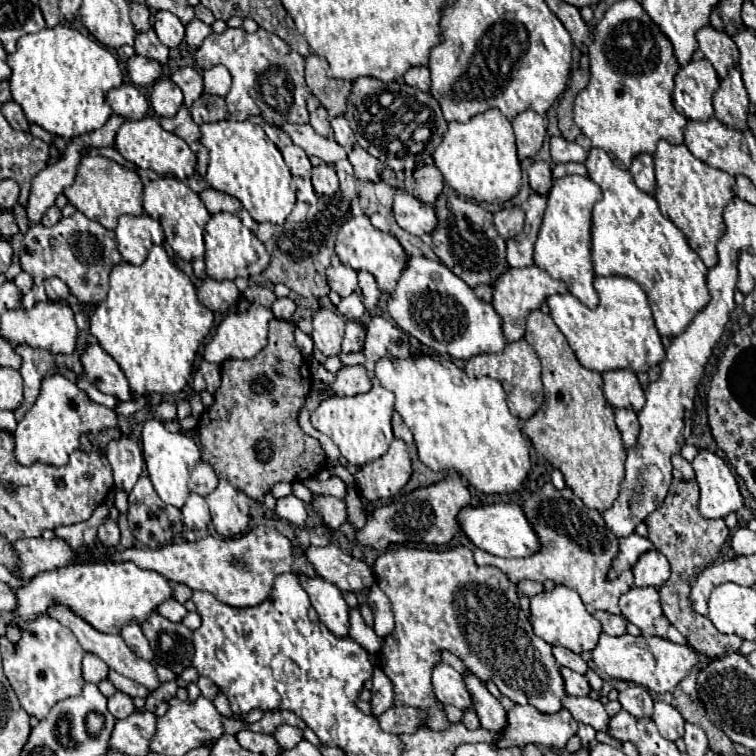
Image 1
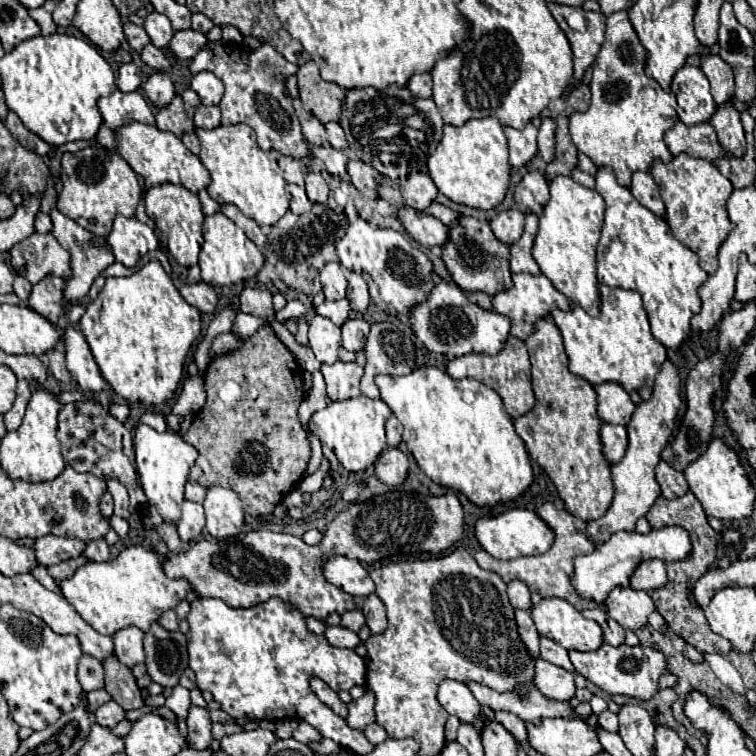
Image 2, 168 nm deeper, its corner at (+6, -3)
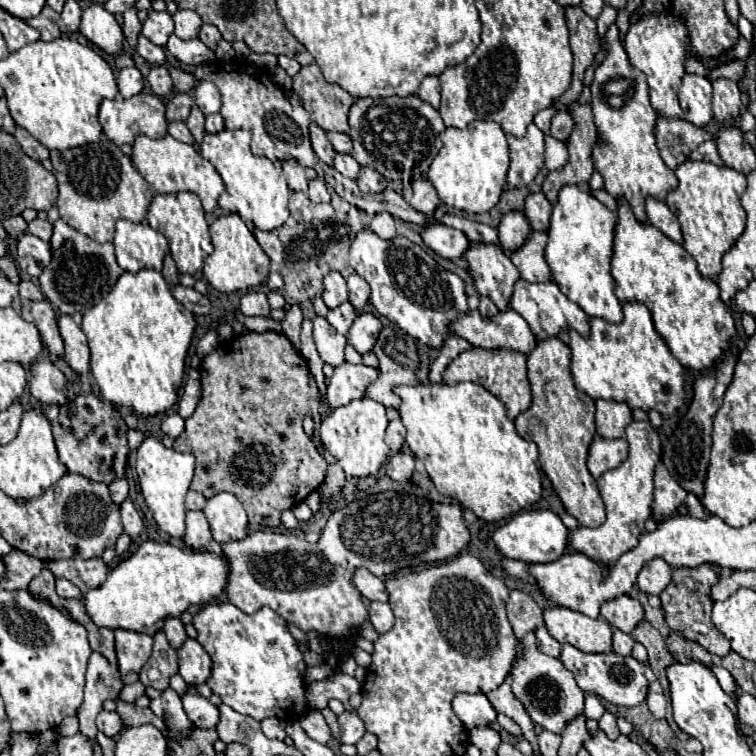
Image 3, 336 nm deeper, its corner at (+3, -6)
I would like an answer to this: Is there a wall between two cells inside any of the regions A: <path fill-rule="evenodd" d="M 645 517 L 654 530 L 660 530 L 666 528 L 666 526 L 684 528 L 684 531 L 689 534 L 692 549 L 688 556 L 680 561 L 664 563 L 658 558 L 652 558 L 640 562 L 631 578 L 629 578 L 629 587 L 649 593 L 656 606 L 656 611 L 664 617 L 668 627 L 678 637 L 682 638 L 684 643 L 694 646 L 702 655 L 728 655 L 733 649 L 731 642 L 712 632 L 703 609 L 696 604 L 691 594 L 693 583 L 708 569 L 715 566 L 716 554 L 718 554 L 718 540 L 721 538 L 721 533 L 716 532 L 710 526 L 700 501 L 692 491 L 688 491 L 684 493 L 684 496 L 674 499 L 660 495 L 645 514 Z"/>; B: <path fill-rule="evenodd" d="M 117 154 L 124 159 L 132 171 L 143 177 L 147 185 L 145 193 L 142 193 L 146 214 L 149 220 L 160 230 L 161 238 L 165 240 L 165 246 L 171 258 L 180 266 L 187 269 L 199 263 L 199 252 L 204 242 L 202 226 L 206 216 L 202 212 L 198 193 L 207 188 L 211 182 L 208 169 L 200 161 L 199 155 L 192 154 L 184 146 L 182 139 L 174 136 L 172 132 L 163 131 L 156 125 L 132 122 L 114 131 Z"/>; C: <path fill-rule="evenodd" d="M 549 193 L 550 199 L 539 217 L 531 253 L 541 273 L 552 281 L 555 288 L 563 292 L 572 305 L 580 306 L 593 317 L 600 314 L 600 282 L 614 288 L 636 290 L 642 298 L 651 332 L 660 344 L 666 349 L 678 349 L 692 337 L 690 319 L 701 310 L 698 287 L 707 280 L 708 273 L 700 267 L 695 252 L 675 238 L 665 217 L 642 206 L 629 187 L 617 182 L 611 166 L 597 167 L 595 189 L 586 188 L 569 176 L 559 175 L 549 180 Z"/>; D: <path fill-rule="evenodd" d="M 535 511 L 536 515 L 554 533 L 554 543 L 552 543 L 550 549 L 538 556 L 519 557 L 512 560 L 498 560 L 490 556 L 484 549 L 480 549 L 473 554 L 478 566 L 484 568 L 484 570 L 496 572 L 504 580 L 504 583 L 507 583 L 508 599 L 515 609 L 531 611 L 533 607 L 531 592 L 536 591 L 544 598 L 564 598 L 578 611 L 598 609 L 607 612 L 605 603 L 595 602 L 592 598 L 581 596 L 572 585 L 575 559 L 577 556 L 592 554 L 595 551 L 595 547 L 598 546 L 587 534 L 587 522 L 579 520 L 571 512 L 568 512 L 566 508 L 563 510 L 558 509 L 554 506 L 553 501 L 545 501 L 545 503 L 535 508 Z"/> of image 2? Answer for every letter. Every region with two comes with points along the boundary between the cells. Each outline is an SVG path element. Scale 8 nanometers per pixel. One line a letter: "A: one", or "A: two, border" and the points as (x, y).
A: two, border (666, 563), (667, 581), (661, 587), (648, 592)
B: two, border (147, 187), (164, 181), (170, 181), (172, 183), (180, 183), (196, 195)
C: two, border (594, 189), (601, 195), (604, 202), (604, 216), (595, 250), (595, 274), (600, 281)
D: two, border (507, 583), (512, 579), (519, 579), (531, 591)

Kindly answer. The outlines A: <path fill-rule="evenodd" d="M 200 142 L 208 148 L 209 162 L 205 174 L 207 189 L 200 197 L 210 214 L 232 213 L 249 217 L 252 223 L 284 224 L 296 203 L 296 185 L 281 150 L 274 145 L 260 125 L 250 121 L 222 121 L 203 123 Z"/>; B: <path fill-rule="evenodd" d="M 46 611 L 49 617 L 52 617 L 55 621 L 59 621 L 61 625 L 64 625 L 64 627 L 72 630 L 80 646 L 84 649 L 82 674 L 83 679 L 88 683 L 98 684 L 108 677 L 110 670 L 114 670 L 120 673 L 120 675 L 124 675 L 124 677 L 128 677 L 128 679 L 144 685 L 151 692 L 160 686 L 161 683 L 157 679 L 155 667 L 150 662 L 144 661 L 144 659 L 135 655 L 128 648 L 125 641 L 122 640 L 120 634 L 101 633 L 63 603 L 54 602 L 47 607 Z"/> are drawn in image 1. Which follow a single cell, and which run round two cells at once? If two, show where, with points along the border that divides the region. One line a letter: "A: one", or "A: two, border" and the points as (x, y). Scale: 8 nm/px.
A: two, border (208, 186), (231, 194), (242, 205), (242, 209), (248, 216)
B: two, border (85, 652), (93, 652), (110, 669)

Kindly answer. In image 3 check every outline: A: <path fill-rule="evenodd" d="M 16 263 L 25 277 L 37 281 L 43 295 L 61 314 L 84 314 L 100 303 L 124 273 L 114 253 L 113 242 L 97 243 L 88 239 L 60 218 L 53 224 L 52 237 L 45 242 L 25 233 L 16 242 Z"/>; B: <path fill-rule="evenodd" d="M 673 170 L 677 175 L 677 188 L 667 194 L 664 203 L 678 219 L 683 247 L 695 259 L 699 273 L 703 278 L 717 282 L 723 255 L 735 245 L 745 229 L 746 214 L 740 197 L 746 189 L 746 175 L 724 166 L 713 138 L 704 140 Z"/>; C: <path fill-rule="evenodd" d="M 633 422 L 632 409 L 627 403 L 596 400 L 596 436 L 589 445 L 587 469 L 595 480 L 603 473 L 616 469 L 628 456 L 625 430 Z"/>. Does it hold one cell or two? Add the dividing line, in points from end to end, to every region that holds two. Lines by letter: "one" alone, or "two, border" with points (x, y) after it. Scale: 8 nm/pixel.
A: two, border (49, 242), (51, 251), (50, 261), (42, 269), (37, 280)
B: two, border (685, 159), (692, 161), (707, 160), (723, 166)
C: two, border (596, 436), (610, 438), (624, 438)

